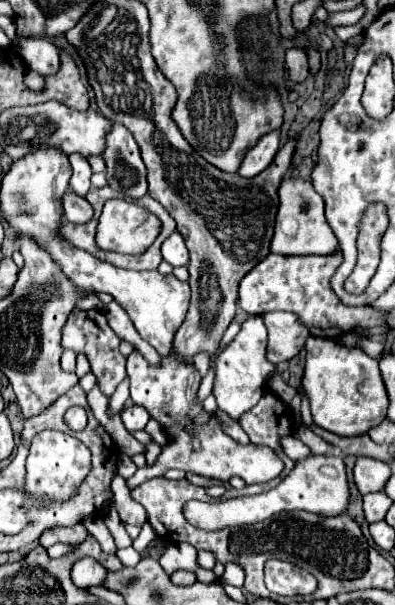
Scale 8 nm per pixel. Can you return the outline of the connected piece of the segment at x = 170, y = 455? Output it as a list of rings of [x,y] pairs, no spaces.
[[[133,352],[127,358],[127,376],[131,382],[133,404],[147,408],[147,412],[163,424],[163,428],[171,440],[163,446],[163,452],[159,454],[159,458],[153,466],[139,468],[127,480],[129,490],[137,488],[139,484],[143,484],[151,478],[163,476],[163,472],[169,468],[179,468],[185,472],[191,470],[195,474],[217,478],[221,482],[227,482],[229,478],[239,476],[247,484],[263,484],[281,474],[283,462],[271,448],[252,443],[237,444],[221,430],[215,414],[203,412],[203,406],[197,404],[197,400],[195,400],[195,392],[199,388],[201,378],[195,372],[193,364],[187,364],[187,362],[179,360],[177,356],[169,354],[163,358],[161,368],[153,368],[147,364],[147,360],[139,352]]]

